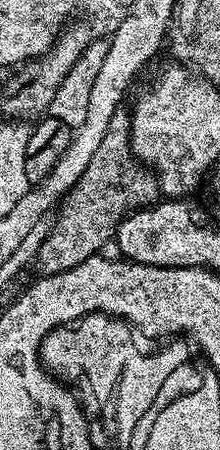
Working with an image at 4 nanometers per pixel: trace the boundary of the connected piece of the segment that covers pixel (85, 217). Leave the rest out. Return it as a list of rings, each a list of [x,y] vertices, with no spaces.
[[[118,110],[107,126],[107,134],[99,142],[83,178],[75,182],[59,207],[56,209],[57,221],[52,221],[49,233],[39,246],[35,255],[35,265],[41,276],[50,276],[71,270],[87,258],[98,255],[105,243],[117,235],[117,228],[132,212],[140,208],[152,208],[162,199],[161,184],[152,168],[141,163],[131,146],[129,129],[130,113]]]

